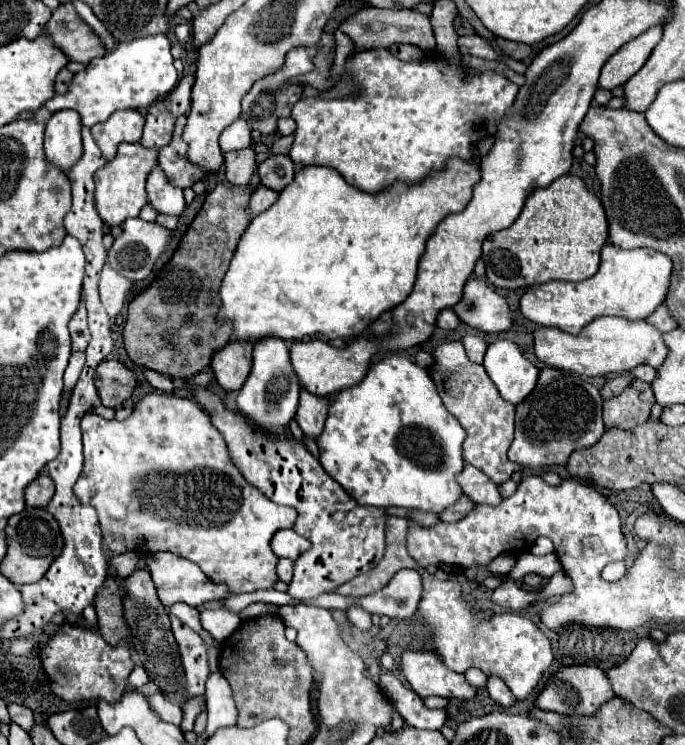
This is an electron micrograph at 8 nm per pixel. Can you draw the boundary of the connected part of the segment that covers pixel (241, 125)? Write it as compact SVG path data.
M238 118L232 126L228 126L220 134L220 148L222 148L222 152L244 150L248 146L250 146L250 130L248 130L248 124L242 118Z

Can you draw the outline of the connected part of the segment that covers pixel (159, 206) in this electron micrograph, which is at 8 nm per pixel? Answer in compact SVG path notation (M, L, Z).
M156 166L152 174L148 176L146 182L146 192L148 192L148 202L158 214L168 214L168 216L180 216L184 212L184 194L180 188L172 186L166 178L166 174Z

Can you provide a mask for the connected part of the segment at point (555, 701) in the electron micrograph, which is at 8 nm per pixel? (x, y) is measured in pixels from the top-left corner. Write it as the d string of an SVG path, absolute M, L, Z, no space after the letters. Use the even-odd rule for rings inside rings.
M568 666L568 668L560 668L558 672L554 672L548 678L544 690L536 698L536 706L542 710L552 710L552 712L560 712L560 714L588 716L588 714L594 714L598 710L598 706L602 706L610 698L614 698L614 692L612 692L612 686L610 686L606 674L600 668Z

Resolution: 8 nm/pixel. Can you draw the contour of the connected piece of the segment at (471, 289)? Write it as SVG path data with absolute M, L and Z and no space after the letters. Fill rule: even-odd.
M470 278L466 282L464 296L452 310L464 324L482 332L504 332L512 324L506 300L480 278Z

